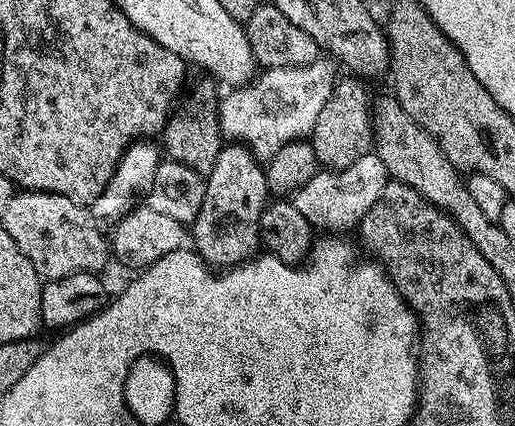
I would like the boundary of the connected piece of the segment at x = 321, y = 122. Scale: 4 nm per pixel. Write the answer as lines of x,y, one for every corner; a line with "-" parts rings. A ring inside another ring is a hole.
354,75
335,84
328,103
324,103
324,111
320,111
320,119
316,119
316,127
308,140
316,151
319,166
330,171
347,169
356,159
368,155
374,148
374,123
372,120
372,96
366,90
367,82

